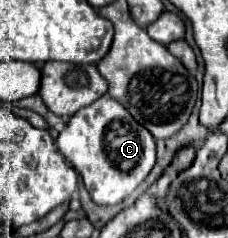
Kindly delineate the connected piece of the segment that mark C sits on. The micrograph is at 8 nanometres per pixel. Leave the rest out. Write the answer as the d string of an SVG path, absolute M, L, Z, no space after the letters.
M109 94L73 114L55 140L59 152L81 174L97 204L117 204L127 198L153 170L155 138Z

